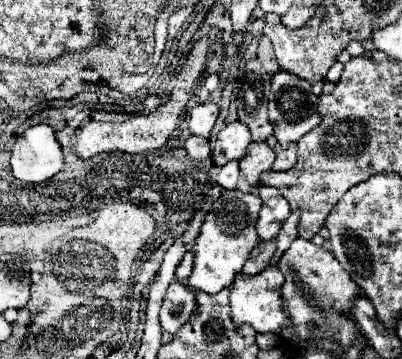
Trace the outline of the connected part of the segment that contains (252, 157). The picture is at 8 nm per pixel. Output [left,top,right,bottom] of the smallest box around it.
[240,142,276,186]

